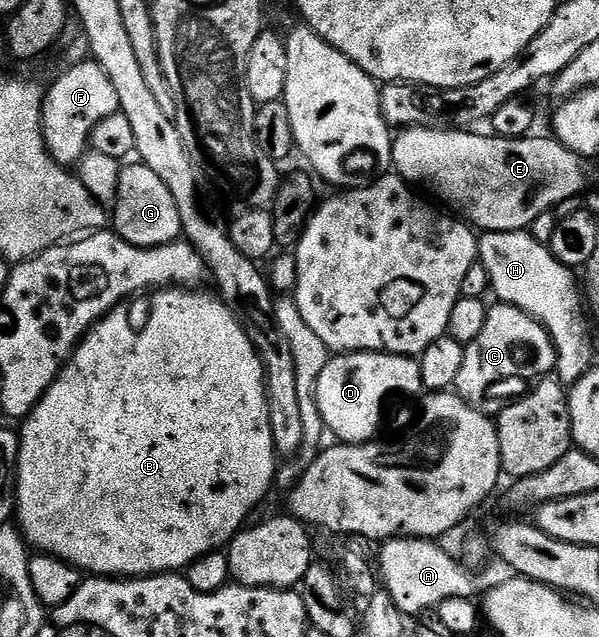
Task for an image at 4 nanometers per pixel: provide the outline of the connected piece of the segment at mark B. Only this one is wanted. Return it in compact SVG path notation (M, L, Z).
M162 287L149 296L138 295L121 301L87 331L52 387L44 391L34 410L21 422L22 429L18 433L16 525L31 550L58 557L87 574L111 579L185 571L186 580L197 593L215 593L231 580L229 556L225 552L210 552L221 545L222 548L229 546L230 540L251 520L250 512L265 499L274 481L276 454L272 427L268 423L266 384L260 355L222 298L213 292L198 292L202 291L194 287Z

